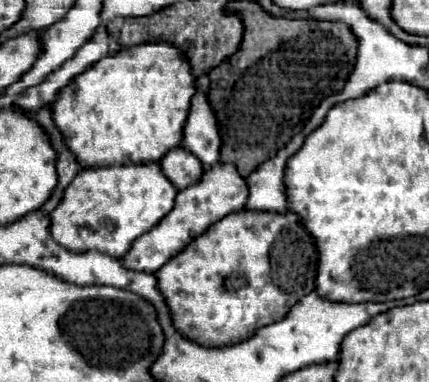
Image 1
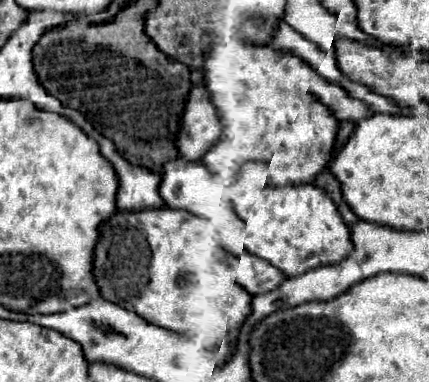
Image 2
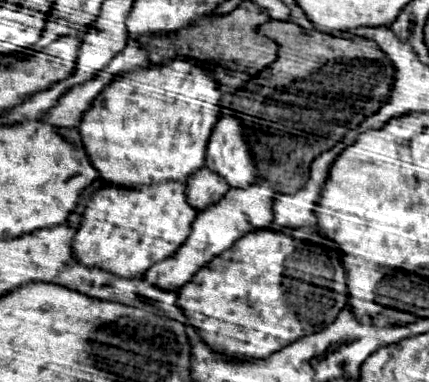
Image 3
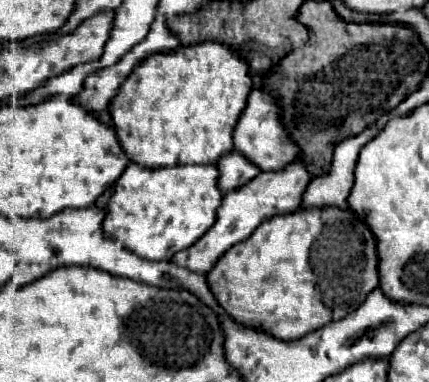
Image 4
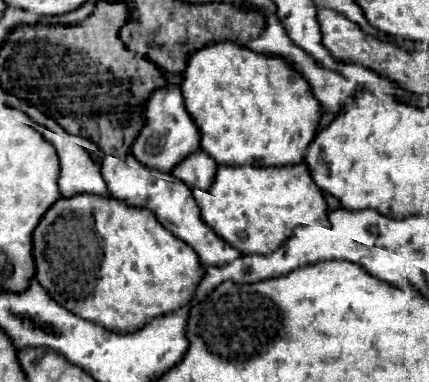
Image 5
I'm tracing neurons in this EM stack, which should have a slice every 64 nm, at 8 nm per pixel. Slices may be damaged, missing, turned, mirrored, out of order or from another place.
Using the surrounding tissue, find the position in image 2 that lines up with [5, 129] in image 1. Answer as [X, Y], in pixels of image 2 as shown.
[392, 139]

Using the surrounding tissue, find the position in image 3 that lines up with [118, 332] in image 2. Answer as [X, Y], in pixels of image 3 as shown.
[316, 355]

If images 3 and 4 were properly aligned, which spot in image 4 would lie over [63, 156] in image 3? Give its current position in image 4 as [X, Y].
[86, 141]

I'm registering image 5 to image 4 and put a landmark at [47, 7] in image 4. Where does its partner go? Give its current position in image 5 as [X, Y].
[391, 11]

